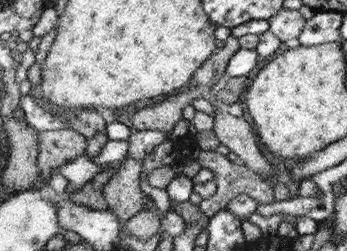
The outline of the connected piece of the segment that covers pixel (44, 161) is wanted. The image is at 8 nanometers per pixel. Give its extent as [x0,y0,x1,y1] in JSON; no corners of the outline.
[38,129,88,172]

